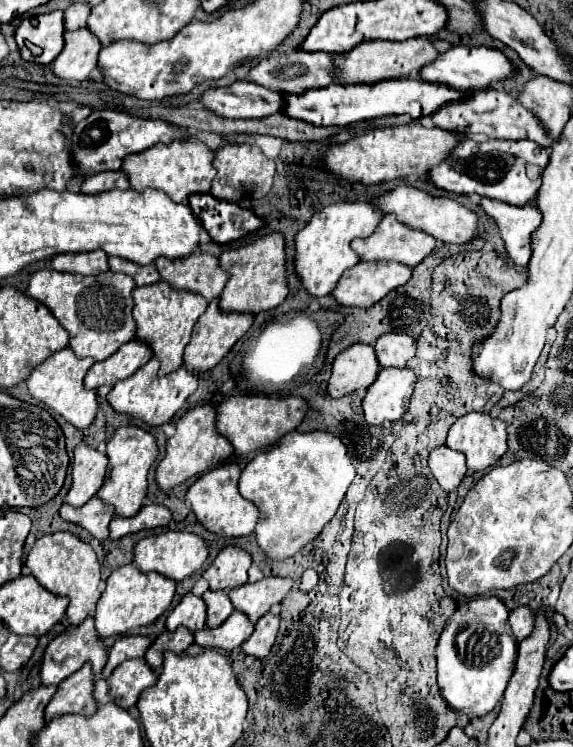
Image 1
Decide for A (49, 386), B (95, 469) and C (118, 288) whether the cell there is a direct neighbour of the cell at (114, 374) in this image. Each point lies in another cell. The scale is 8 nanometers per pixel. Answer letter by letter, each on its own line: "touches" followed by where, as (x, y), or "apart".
A: touches (85, 375)
B: apart
C: touches (115, 351)

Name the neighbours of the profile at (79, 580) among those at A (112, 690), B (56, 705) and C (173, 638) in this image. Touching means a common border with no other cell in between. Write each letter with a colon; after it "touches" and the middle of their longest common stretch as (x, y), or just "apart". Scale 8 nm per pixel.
A: apart
B: apart
C: apart

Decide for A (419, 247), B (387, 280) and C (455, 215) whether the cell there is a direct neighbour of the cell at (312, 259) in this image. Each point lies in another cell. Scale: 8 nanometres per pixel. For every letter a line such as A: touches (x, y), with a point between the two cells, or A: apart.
A: touches (363, 236)
B: touches (342, 274)
C: touches (377, 206)

